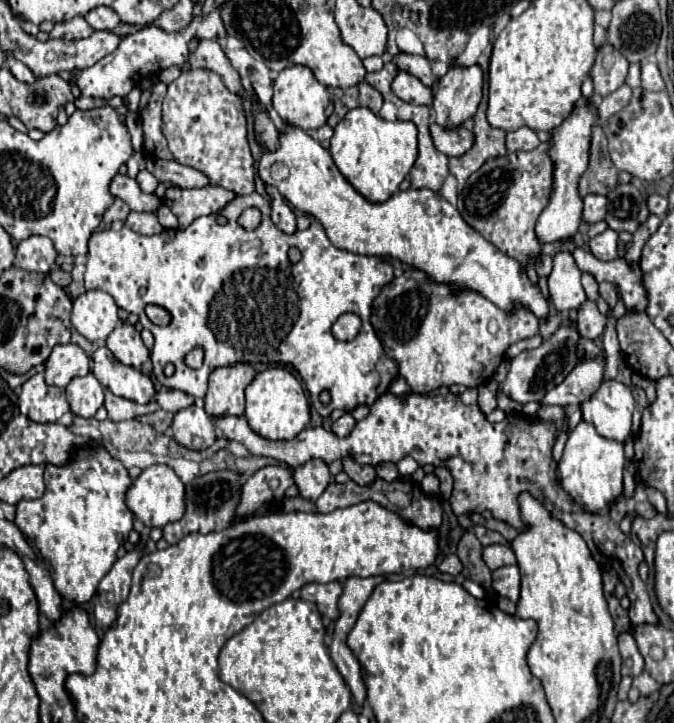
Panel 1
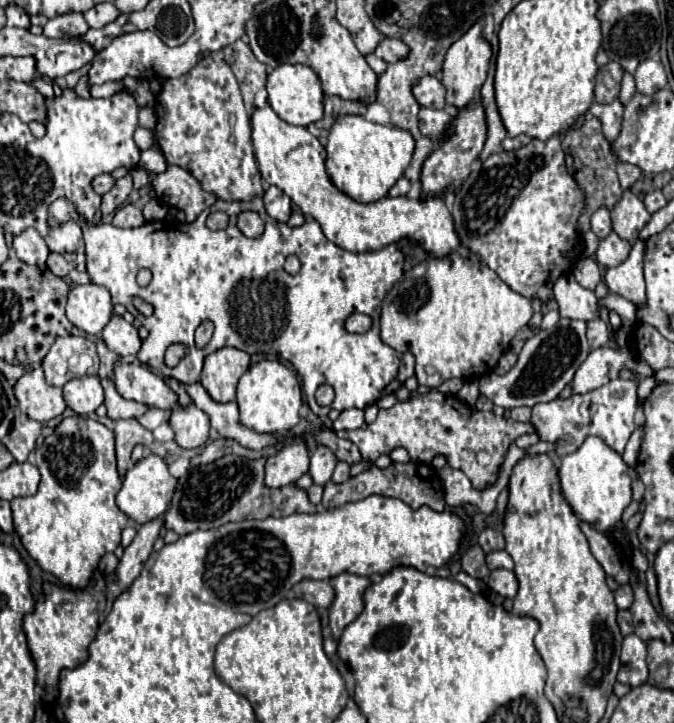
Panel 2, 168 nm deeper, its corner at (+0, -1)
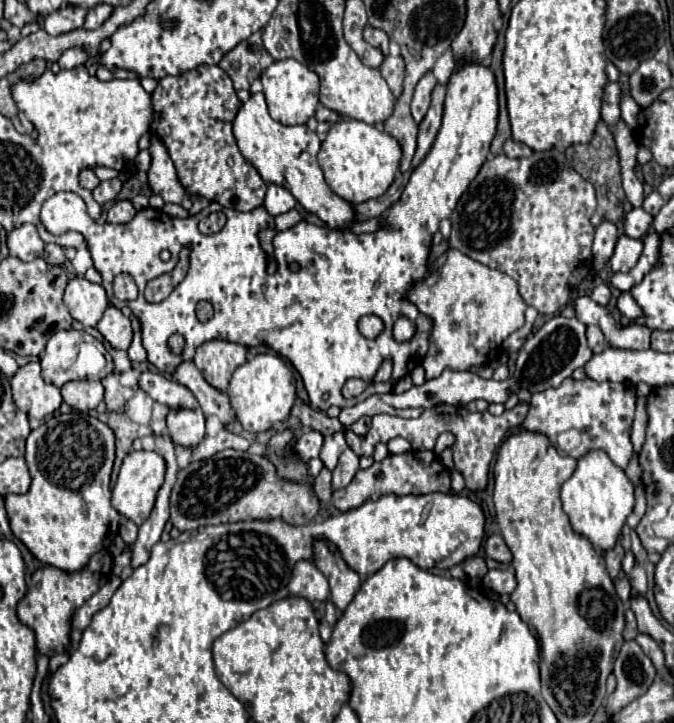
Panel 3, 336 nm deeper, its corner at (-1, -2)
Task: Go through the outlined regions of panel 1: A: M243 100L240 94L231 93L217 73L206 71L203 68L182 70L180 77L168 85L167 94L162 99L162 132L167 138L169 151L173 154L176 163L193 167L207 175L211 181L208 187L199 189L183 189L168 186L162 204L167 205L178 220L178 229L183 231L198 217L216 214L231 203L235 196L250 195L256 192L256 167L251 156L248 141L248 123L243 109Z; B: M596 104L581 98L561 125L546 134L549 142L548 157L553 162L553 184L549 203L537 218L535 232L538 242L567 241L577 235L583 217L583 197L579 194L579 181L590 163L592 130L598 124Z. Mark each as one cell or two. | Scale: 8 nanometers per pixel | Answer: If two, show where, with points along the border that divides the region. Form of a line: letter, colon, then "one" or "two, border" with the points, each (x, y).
A: two, border (210, 184), (227, 188), (236, 195)
B: one

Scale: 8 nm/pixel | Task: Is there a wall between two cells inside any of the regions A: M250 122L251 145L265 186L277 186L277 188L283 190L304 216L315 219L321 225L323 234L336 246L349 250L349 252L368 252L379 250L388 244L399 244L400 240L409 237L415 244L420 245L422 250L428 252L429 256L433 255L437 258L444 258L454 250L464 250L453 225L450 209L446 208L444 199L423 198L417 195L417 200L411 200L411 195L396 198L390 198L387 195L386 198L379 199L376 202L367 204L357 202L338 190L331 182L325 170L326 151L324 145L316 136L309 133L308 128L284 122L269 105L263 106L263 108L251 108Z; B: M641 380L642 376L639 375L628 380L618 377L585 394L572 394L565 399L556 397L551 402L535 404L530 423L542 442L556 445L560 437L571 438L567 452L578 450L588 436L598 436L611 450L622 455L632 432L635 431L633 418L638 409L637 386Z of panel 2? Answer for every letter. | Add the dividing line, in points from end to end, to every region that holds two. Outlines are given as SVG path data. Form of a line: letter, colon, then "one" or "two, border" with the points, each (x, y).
A: one
B: one

